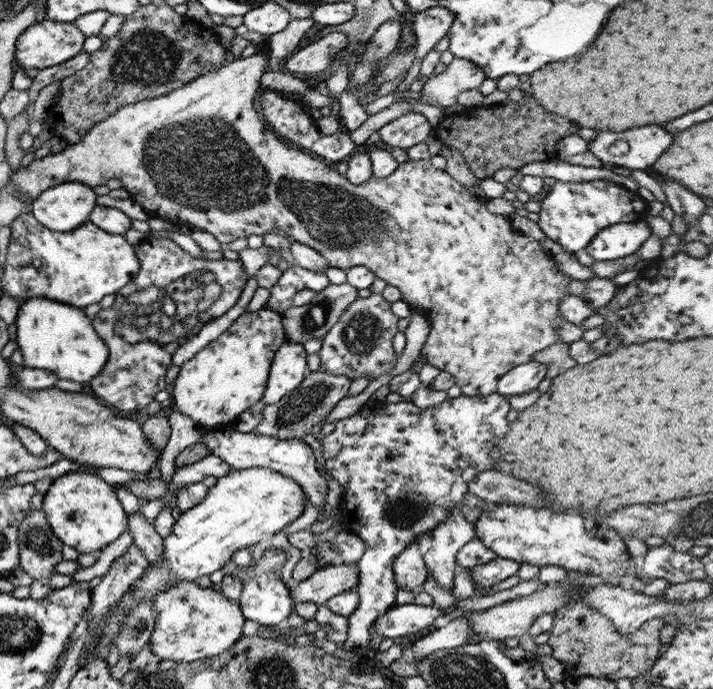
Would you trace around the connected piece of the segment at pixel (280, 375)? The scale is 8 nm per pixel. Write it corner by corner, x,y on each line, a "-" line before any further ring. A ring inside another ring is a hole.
288,340
282,343
282,346
276,351
269,371
266,391
263,395
266,407
282,401
300,386
307,374
310,374
307,358
304,343

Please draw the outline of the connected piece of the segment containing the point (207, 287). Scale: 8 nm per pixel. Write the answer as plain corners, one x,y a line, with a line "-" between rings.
147,236
144,241
133,247
140,261
138,274
116,292
114,304
110,308
101,309
91,319
94,330
110,351
103,372
90,384
92,395
108,407
122,412
144,412
145,407
155,400
156,394
164,391
165,375
172,365
174,351
186,343
186,339
200,334
202,325
225,315
238,302
249,278
240,259
194,258
170,238

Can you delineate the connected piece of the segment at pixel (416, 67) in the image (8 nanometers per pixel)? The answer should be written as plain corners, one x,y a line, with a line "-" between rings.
440,6
427,8
426,10
412,13
412,29
417,37
418,50
416,57
410,65
410,78
415,78
420,72
422,58
435,48
436,44
447,36
453,25
454,16
452,10

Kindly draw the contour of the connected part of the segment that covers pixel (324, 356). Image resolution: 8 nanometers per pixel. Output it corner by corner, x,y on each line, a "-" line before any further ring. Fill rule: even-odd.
374,293
366,298
358,297
321,338
322,345
317,352
321,371
346,376
351,381
362,376
369,376
374,382
381,380
398,360
392,346
392,338
398,334
398,320
383,293

